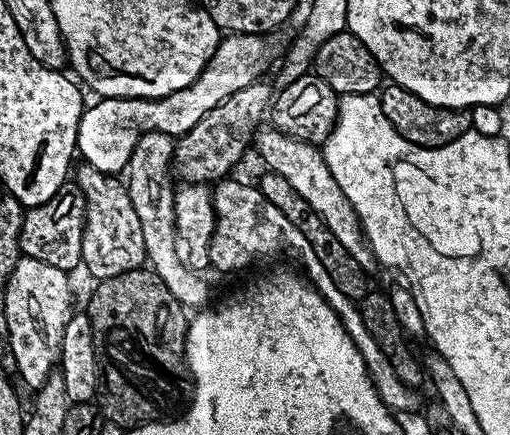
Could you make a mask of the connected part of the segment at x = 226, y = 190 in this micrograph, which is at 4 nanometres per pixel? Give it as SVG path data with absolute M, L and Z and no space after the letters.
M221 179L215 182L212 189L216 226L210 243L209 266L213 270L216 268L220 273L236 273L239 269L254 264L255 261L264 261L267 257L282 252L283 249L292 248L296 252L297 259L304 264L303 272L307 280L328 300L330 307L334 307L350 339L354 339L362 359L368 364L368 374L371 375L372 382L376 384L382 403L386 403L386 407L397 414L416 413L420 405L417 390L413 386L405 385L402 378L394 371L394 367L390 367L390 359L382 355L382 347L378 347L378 343L374 343L374 335L366 331L366 323L362 323L362 315L357 302L342 295L342 291L338 291L326 267L318 263L318 255L314 255L314 247L310 247L310 239L306 239L306 235L302 235L302 231L294 227L294 223L290 223L290 219L286 219L286 215L282 215L282 211L278 211L278 207L274 207L270 199L266 199L266 195L262 195L259 187L255 184L247 185L244 181L232 180Z

